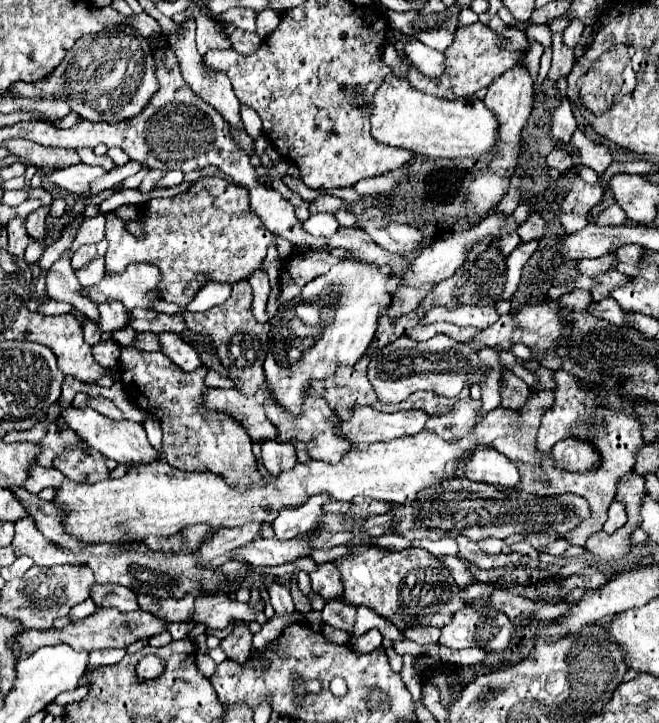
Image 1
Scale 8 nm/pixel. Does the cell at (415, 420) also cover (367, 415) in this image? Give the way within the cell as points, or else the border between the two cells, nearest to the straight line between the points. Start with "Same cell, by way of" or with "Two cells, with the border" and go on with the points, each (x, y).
Same cell, by way of (391, 421)

